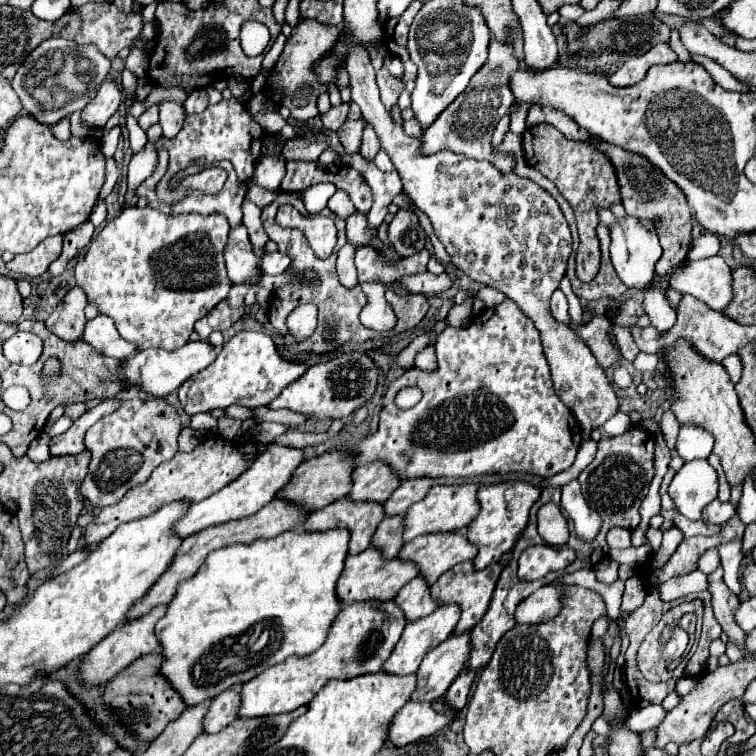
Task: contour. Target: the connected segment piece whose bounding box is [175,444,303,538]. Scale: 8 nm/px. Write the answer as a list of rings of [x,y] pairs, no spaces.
[[[269,444],[267,450],[261,456],[257,456],[257,460],[253,462],[253,466],[247,472],[243,472],[239,478],[235,478],[225,488],[221,488],[221,492],[215,492],[213,496],[201,500],[201,504],[193,504],[189,508],[187,516],[175,524],[175,534],[181,538],[187,538],[187,536],[199,532],[201,528],[209,528],[215,524],[223,524],[229,520],[239,520],[239,518],[251,516],[253,512],[261,510],[267,502],[271,502],[285,488],[285,484],[291,480],[293,472],[299,468],[301,462],[303,462],[301,448],[283,446],[283,444]]]

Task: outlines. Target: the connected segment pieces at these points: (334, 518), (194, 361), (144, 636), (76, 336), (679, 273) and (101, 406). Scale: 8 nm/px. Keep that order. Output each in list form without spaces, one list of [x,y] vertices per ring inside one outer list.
[[[343,496],[333,504],[327,504],[325,508],[311,512],[303,528],[309,532],[347,528],[351,532],[349,554],[359,554],[371,544],[373,532],[377,530],[377,524],[383,518],[385,512],[381,512],[381,504],[365,504],[365,502],[353,504],[353,500],[345,500]]]
[[[197,340],[197,342],[187,342],[183,348],[177,348],[177,350],[143,350],[143,352],[137,352],[135,358],[127,358],[123,362],[123,368],[121,368],[121,378],[127,380],[129,384],[137,384],[141,388],[145,388],[149,394],[153,396],[167,396],[171,394],[173,390],[177,390],[183,382],[187,382],[193,374],[205,370],[213,360],[217,358],[217,348],[213,344],[209,344],[207,340]]]
[[[161,604],[157,608],[153,608],[151,612],[147,612],[141,618],[129,620],[125,624],[121,624],[113,634],[109,634],[107,638],[103,638],[89,654],[87,658],[81,662],[81,678],[87,684],[101,684],[105,680],[111,680],[117,672],[125,670],[133,660],[137,660],[139,656],[151,654],[151,652],[161,652],[161,642],[155,636],[155,624],[165,616],[167,612],[167,604]]]
[[[73,286],[67,290],[63,300],[57,304],[53,314],[45,320],[47,328],[61,336],[63,340],[81,340],[83,338],[83,326],[87,322],[83,308],[87,306],[87,296],[79,286]]]
[[[719,255],[675,268],[669,276],[669,286],[699,298],[713,310],[725,310],[733,300],[733,274]]]
[[[113,398],[113,400],[103,400],[99,402],[95,408],[87,410],[81,418],[77,418],[73,422],[73,426],[69,428],[69,432],[65,434],[59,434],[51,440],[51,454],[53,456],[65,456],[65,454],[79,454],[85,450],[85,444],[83,444],[83,436],[85,432],[97,422],[101,420],[103,416],[115,412],[119,408],[121,400],[119,398]]]

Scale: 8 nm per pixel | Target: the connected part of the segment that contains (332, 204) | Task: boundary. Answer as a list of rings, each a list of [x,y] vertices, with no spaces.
[[[337,190],[331,198],[329,198],[329,210],[333,210],[339,218],[347,218],[349,214],[353,214],[355,212],[355,208],[353,208],[353,202],[349,200],[349,194],[347,192],[341,192],[341,190]]]

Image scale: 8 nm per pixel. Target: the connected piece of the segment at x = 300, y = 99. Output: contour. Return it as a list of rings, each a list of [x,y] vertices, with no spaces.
[[[301,20],[291,30],[291,36],[287,38],[279,60],[267,72],[263,94],[269,100],[273,100],[277,106],[287,106],[295,120],[307,122],[309,118],[317,116],[317,98],[323,92],[329,92],[329,86],[317,80],[317,72],[313,72],[313,64],[317,64],[317,60],[321,60],[321,56],[325,56],[325,52],[329,52],[333,44],[337,44],[339,34],[341,30],[337,26],[321,26],[315,20]]]

